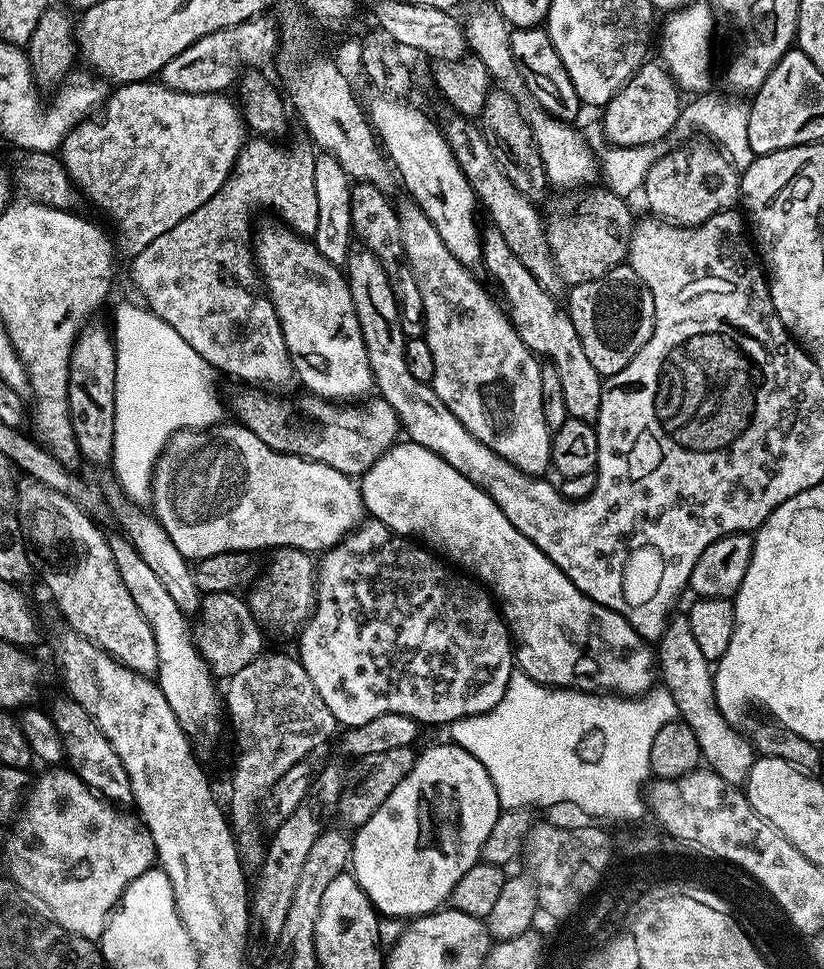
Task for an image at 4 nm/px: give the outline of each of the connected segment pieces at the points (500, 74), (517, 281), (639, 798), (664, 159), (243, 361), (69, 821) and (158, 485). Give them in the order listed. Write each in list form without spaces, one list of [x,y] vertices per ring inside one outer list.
[[[495,3],[476,4],[465,16],[462,16],[464,38],[471,55],[484,63],[489,77],[496,80],[501,89],[512,95],[514,102],[524,115],[530,126],[534,142],[538,146],[538,154],[542,158],[544,172],[548,175],[549,185],[556,188],[576,188],[579,184],[592,184],[598,180],[598,157],[590,150],[583,131],[572,129],[573,125],[566,120],[554,118],[546,110],[538,106],[536,99],[530,94],[522,74],[518,70],[518,62],[514,62],[514,54],[510,50],[508,33],[510,25],[500,13]]]
[[[489,227],[482,236],[482,264],[500,283],[500,292],[504,295],[506,315],[516,328],[518,338],[537,357],[546,358],[558,370],[558,378],[562,382],[562,398],[566,398],[566,410],[573,420],[595,421],[602,398],[602,378],[594,366],[590,366],[590,358],[586,358],[586,350],[582,350],[582,342],[574,330],[567,311],[560,308],[557,297],[551,296],[542,286],[538,286],[538,278],[514,258],[514,250],[506,246],[506,238],[498,234],[495,227]]]
[[[516,670],[513,671],[510,682],[506,686],[506,694],[502,694],[502,702],[498,702],[498,706],[477,716],[467,716],[461,720],[455,720],[454,723],[447,725],[446,732],[452,735],[449,736],[451,743],[462,746],[462,750],[474,754],[474,758],[478,758],[478,762],[482,762],[482,766],[486,766],[486,774],[490,774],[490,778],[498,790],[498,802],[501,809],[536,809],[548,808],[551,804],[573,804],[574,807],[581,808],[586,815],[597,816],[595,819],[600,822],[605,822],[604,820],[640,820],[646,816],[644,791],[652,771],[650,748],[653,745],[654,736],[658,730],[662,729],[662,726],[676,722],[679,714],[678,706],[674,706],[674,698],[670,698],[670,690],[666,690],[663,686],[653,686],[640,696],[580,692],[577,688],[553,688],[551,684],[540,684],[524,672]]]
[[[685,139],[673,152],[665,151],[644,179],[642,196],[648,199],[647,211],[669,224],[701,224],[706,218],[740,204],[740,172],[736,165],[711,139],[696,139]]]
[[[271,138],[249,139],[241,148],[240,157],[236,159],[236,167],[232,169],[232,173],[228,176],[228,183],[220,187],[220,192],[214,194],[214,198],[210,198],[210,202],[204,202],[202,206],[198,206],[198,210],[194,210],[194,214],[182,218],[182,222],[178,222],[178,226],[174,226],[166,234],[158,234],[158,238],[154,238],[154,242],[150,242],[150,246],[146,246],[137,256],[131,257],[130,260],[130,263],[132,263],[132,280],[136,283],[137,290],[140,291],[141,298],[139,297],[139,299],[155,316],[162,318],[162,322],[166,322],[166,326],[174,326],[174,330],[178,330],[178,335],[188,345],[194,346],[194,350],[198,350],[200,357],[211,368],[215,368],[217,373],[224,375],[225,372],[226,375],[240,380],[236,382],[243,382],[248,386],[259,386],[265,390],[280,390],[276,388],[284,388],[288,383],[293,383],[294,373],[292,360],[286,350],[286,338],[282,334],[282,326],[278,322],[278,314],[274,310],[272,299],[269,298],[261,277],[258,275],[254,259],[254,223],[252,224],[252,215],[259,208],[273,208],[277,212],[273,213],[283,223],[304,238],[315,237],[316,227],[318,226],[318,194],[314,191],[316,156],[313,153],[308,153],[300,144],[294,145],[293,148],[283,148],[282,145],[284,144]]]
[[[49,767],[37,780],[35,777],[24,807],[11,825],[12,833],[4,844],[7,875],[19,888],[29,892],[37,905],[43,906],[63,928],[93,942],[99,941],[125,890],[157,863],[156,847],[148,829],[129,812],[96,795],[67,767]]]
[[[221,422],[213,428],[183,428],[175,432],[166,442],[162,454],[156,459],[156,465],[152,471],[152,498],[150,501],[150,512],[160,524],[169,540],[177,547],[178,553],[182,554],[189,562],[205,560],[210,554],[222,554],[223,552],[247,552],[255,554],[259,548],[275,550],[277,548],[297,548],[303,552],[323,554],[329,548],[348,535],[353,528],[358,527],[365,519],[364,503],[360,497],[359,483],[353,477],[334,470],[334,466],[322,466],[313,460],[303,460],[301,456],[291,456],[285,452],[275,452],[258,438],[249,428],[239,422]]]

